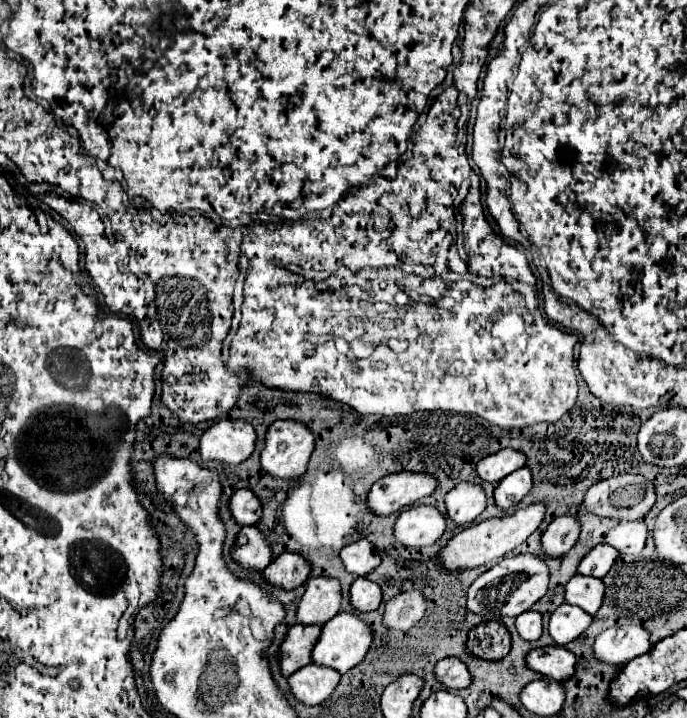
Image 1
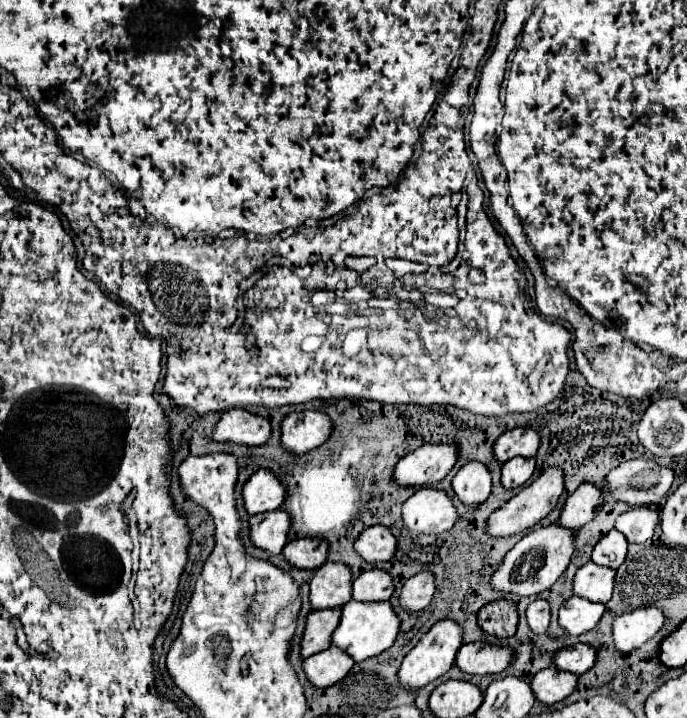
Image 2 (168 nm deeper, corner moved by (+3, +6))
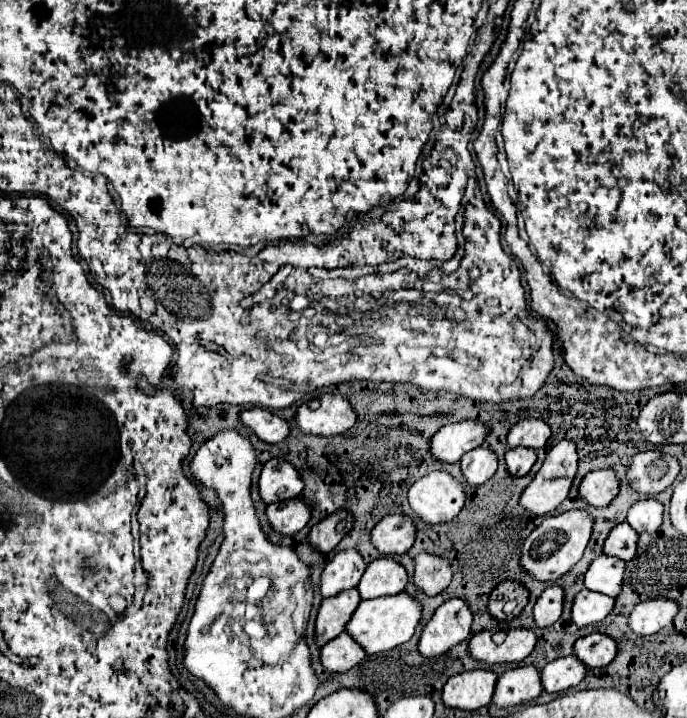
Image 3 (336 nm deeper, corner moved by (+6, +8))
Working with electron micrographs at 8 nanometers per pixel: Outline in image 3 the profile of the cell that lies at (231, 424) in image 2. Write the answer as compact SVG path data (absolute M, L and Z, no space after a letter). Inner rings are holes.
M249 409L241 413L241 421L267 443L281 443L289 435L289 423L267 409Z

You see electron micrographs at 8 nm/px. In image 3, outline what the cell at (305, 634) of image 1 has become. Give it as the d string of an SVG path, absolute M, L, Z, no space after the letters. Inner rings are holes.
M349 589L337 597L323 599L315 623L319 647L323 647L327 641L335 639L345 631L345 625L349 623L349 617L355 613L359 603L361 603L361 595L357 593L357 589Z

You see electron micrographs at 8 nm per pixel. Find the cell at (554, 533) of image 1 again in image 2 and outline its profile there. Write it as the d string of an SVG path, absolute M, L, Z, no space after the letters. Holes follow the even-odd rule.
M582 483L566 499L556 523L560 527L568 527L570 531L578 531L584 523L594 519L596 509L600 509L602 503L604 503L604 495L596 487L592 487L590 483Z

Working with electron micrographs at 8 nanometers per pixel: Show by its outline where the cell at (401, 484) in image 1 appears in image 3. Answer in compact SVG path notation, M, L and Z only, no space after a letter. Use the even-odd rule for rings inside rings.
M465 419L451 423L435 433L431 439L431 453L445 463L457 463L467 451L479 447L487 435L489 429L485 429L481 421Z

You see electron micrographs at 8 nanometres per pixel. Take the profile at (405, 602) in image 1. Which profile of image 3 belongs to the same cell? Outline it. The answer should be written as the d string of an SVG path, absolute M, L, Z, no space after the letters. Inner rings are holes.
M419 553L415 557L415 585L427 595L439 595L449 587L451 581L451 565L445 557L437 557L431 553Z

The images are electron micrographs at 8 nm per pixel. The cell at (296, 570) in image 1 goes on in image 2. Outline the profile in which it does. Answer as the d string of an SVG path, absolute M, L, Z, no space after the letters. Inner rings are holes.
M296 539L290 541L282 553L296 569L318 569L326 561L328 543L324 539Z

